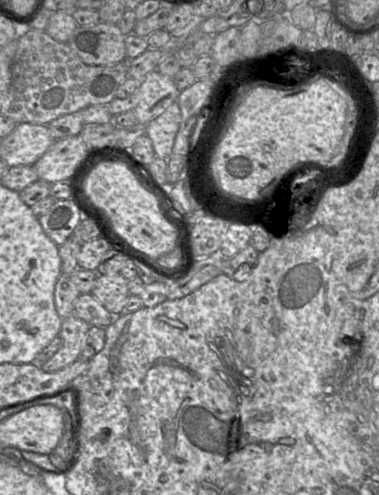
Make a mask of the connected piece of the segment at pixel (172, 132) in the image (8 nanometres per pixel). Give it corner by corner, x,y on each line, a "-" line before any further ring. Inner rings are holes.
177,102
171,104
145,127
145,134
151,139
155,155
169,158
181,123
181,110

